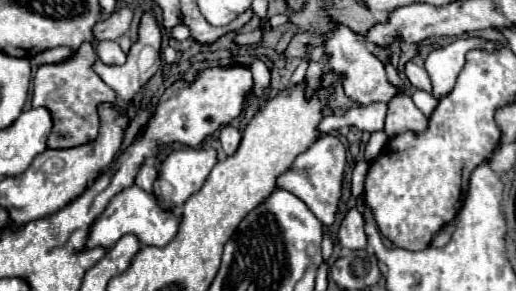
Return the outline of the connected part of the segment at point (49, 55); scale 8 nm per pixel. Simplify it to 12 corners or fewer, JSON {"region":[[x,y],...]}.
{"region":[[51,48],[31,58],[33,66],[67,62],[71,48]]}

